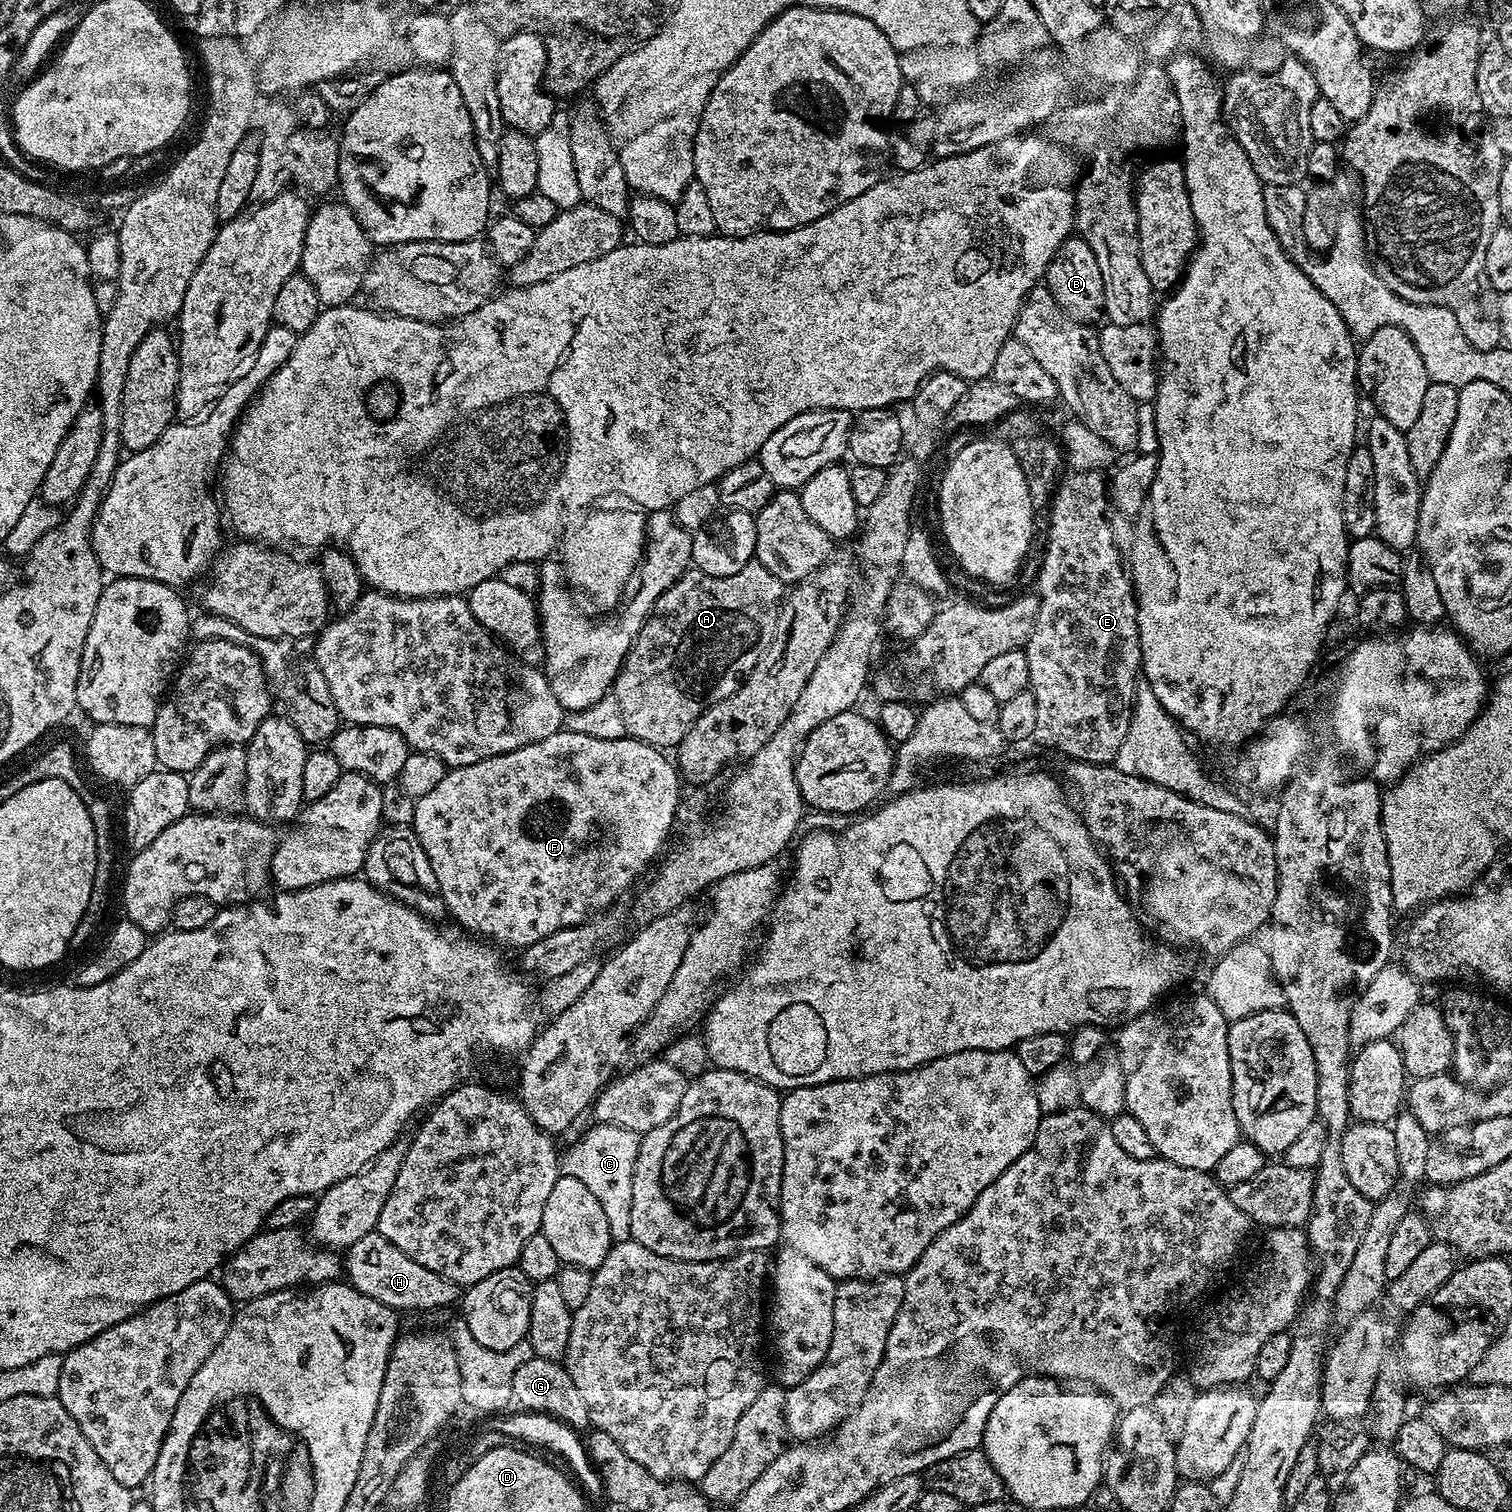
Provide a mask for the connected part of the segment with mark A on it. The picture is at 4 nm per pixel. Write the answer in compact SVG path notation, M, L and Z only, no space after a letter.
M757 562L742 566L738 574L730 574L726 578L702 574L702 570L694 567L684 572L682 578L678 578L678 582L674 582L674 586L670 586L670 590L666 590L666 594L662 594L662 598L658 598L658 602L652 607L648 621L644 623L642 630L638 630L638 638L634 638L616 676L616 683L612 685L611 695L615 696L618 702L618 710L622 710L622 726L625 733L633 740L641 740L643 744L651 744L661 750L672 750L680 745L696 719L710 706L722 702L722 698L730 698L730 694L734 694L734 690L738 690L740 683L748 677L750 670L758 666L758 658L762 658L762 654L768 649L769 640L776 632L776 616L780 613L780 605L783 604L785 595L786 584L776 578L766 566Z

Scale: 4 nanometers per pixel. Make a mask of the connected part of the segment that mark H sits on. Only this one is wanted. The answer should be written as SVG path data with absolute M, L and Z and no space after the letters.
M381 1232L366 1234L366 1238L358 1238L354 1246L346 1249L342 1260L342 1268L346 1273L347 1283L357 1288L366 1298L374 1298L374 1302L382 1302L382 1306L390 1306L397 1313L432 1312L435 1308L448 1308L461 1299L461 1285L426 1270L426 1266L418 1266L414 1258L406 1258L394 1242L382 1235Z

